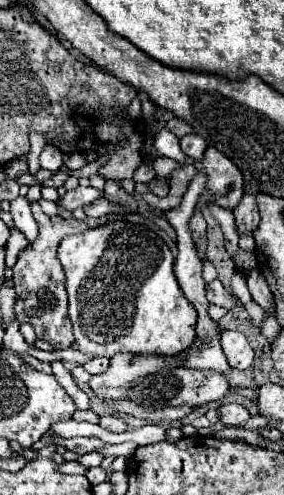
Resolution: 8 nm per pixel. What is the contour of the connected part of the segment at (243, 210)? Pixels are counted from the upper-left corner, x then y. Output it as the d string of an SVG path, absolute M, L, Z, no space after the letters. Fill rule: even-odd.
M247 192L243 196L243 200L233 210L233 214L235 214L235 226L237 226L239 234L251 234L253 236L253 232L259 226L259 208L257 208L255 196L251 192Z

